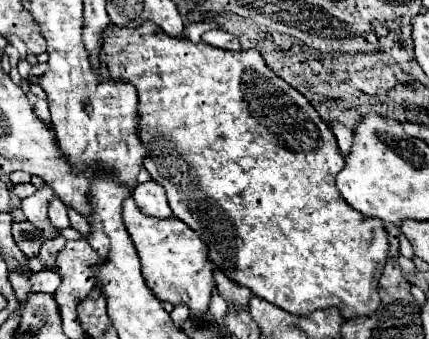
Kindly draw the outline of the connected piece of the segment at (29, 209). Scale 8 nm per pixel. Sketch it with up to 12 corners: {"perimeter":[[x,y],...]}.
{"perimeter":[[45,184],[21,202],[27,220],[43,240],[59,236],[45,204],[53,190]]}

